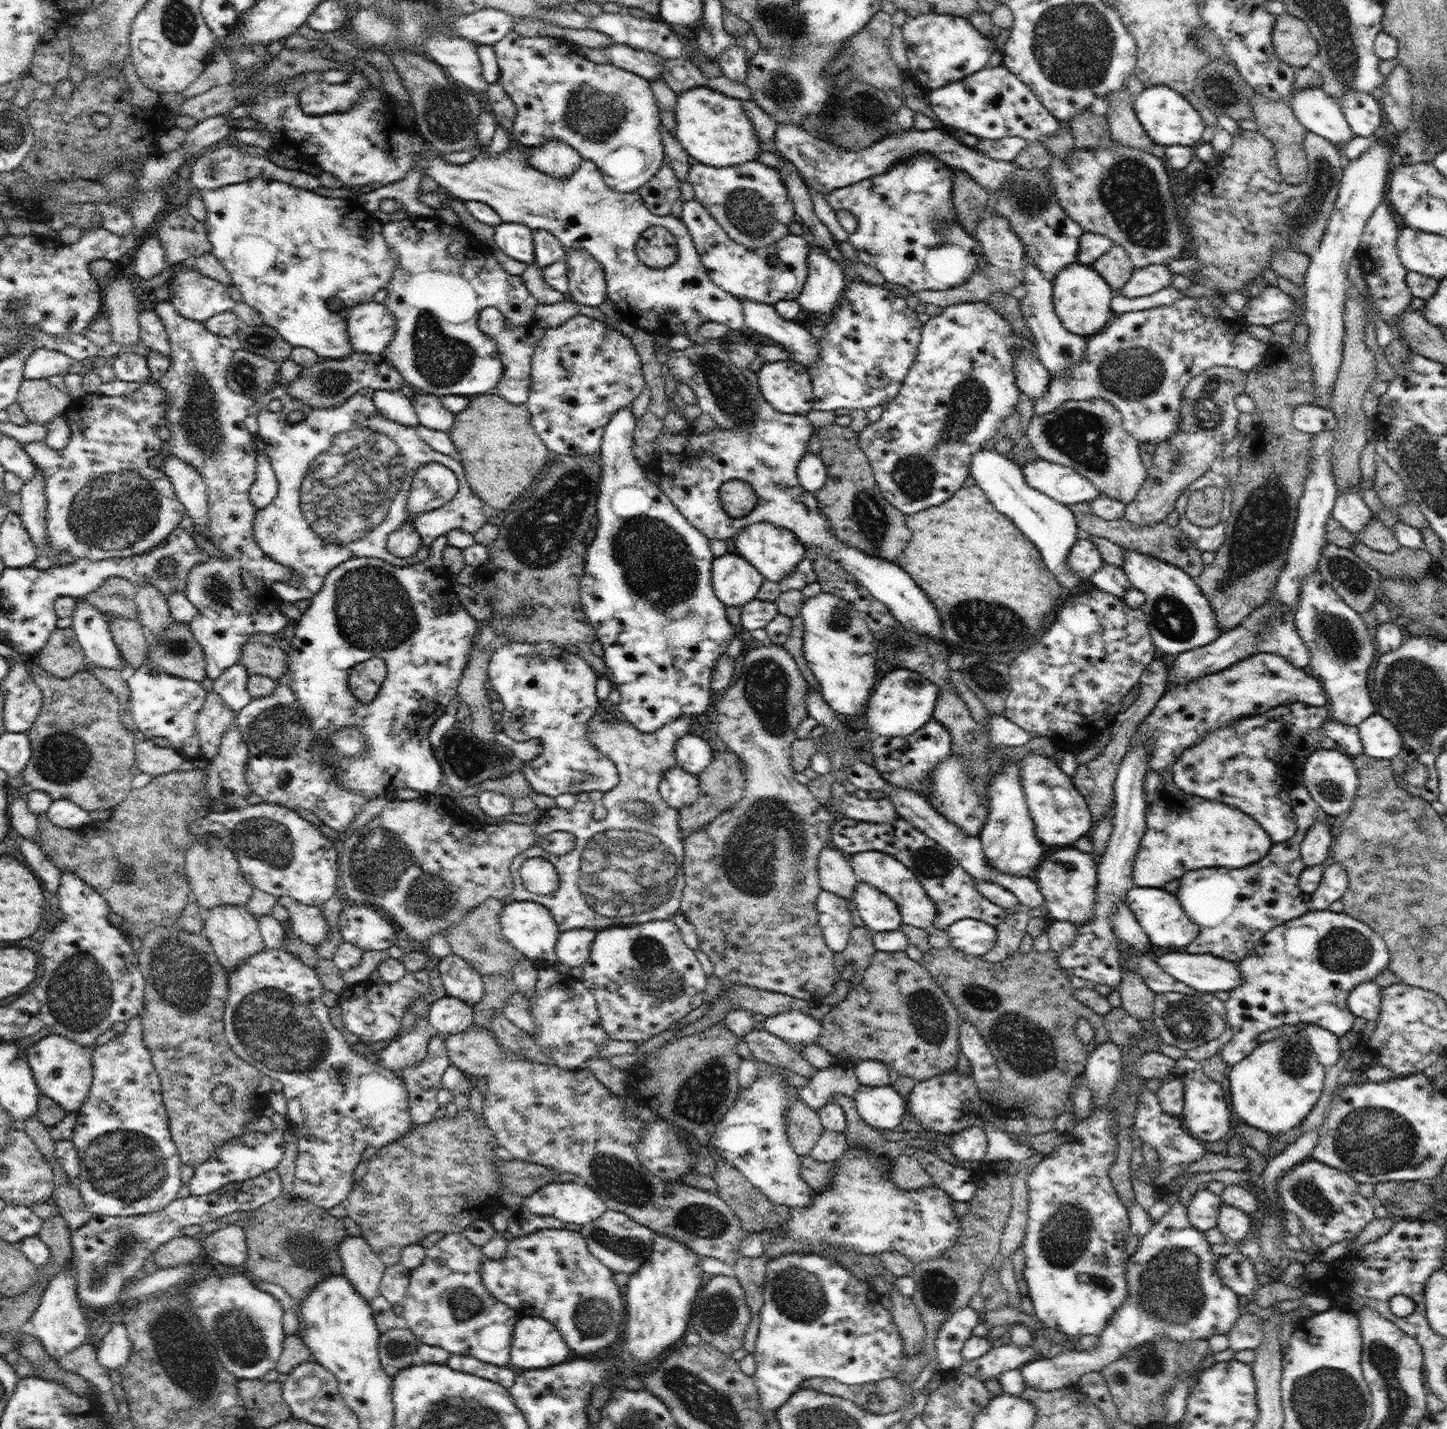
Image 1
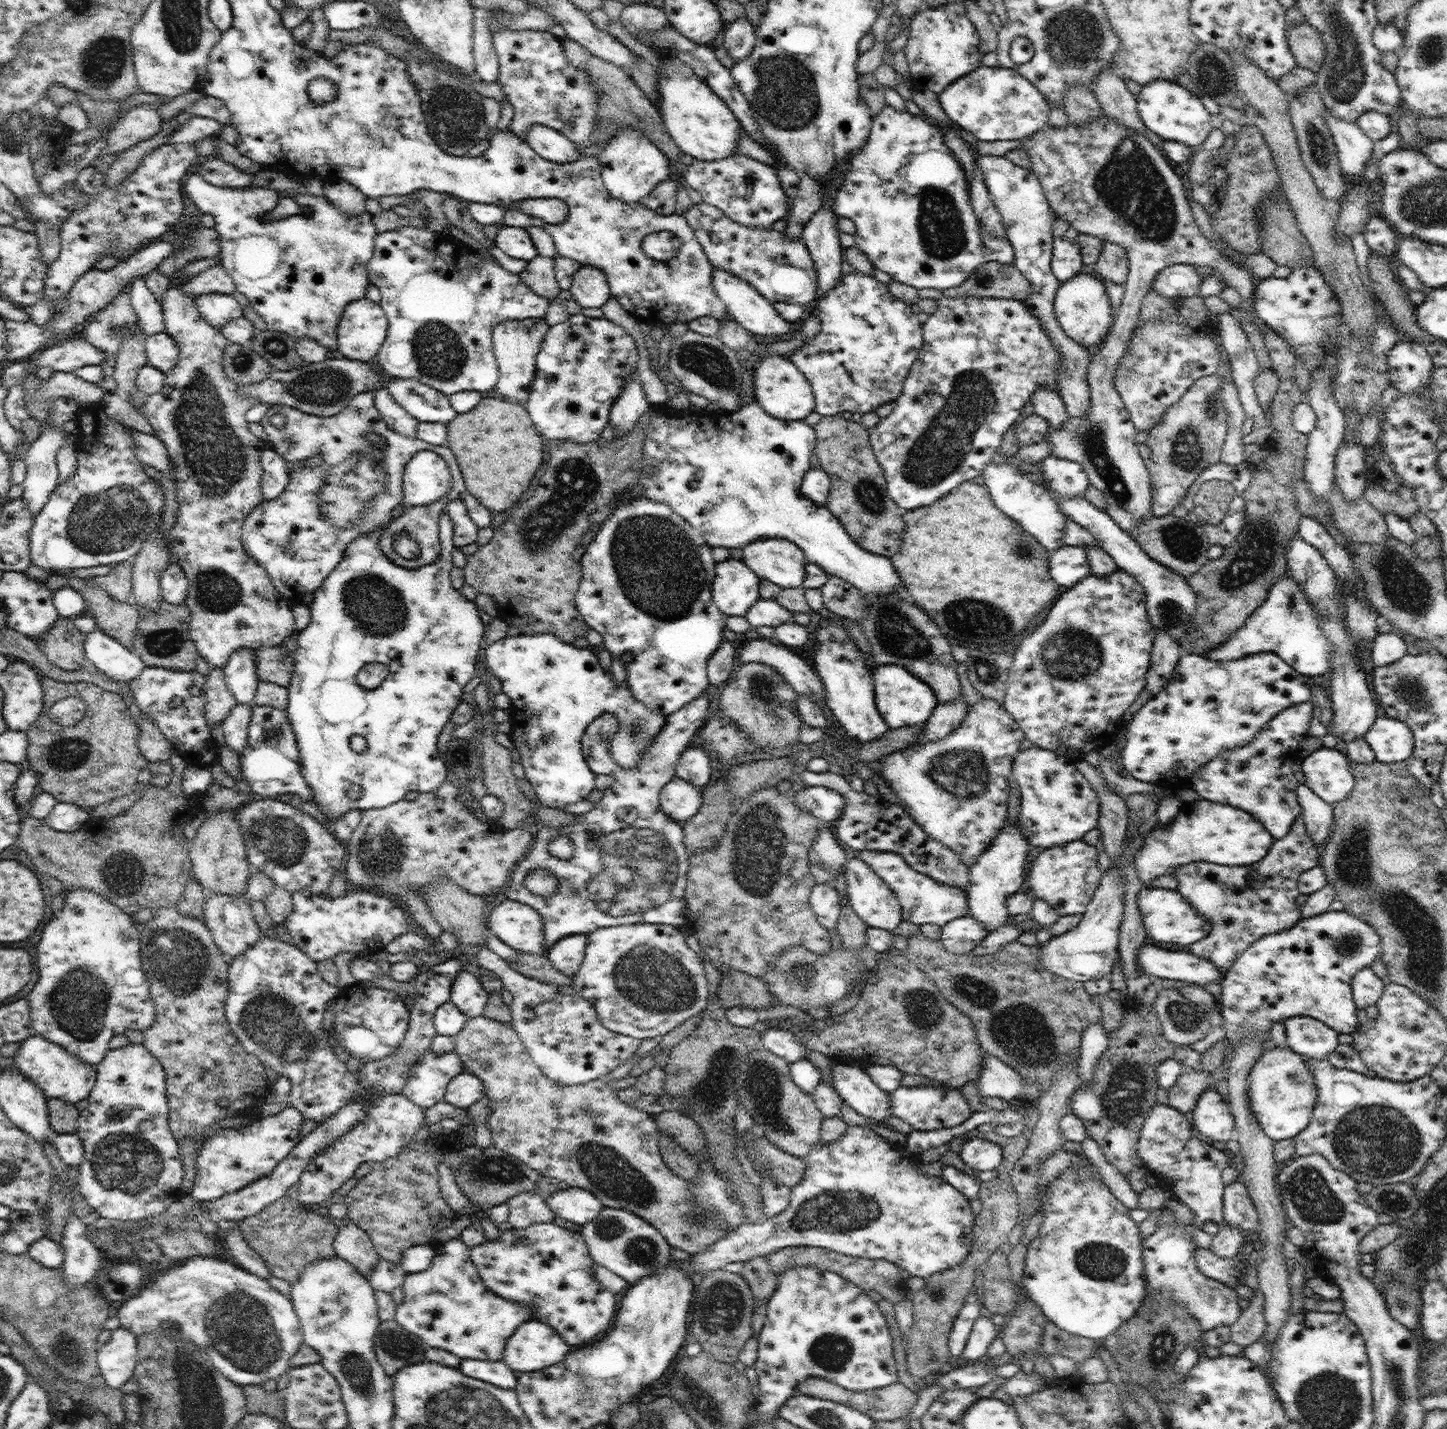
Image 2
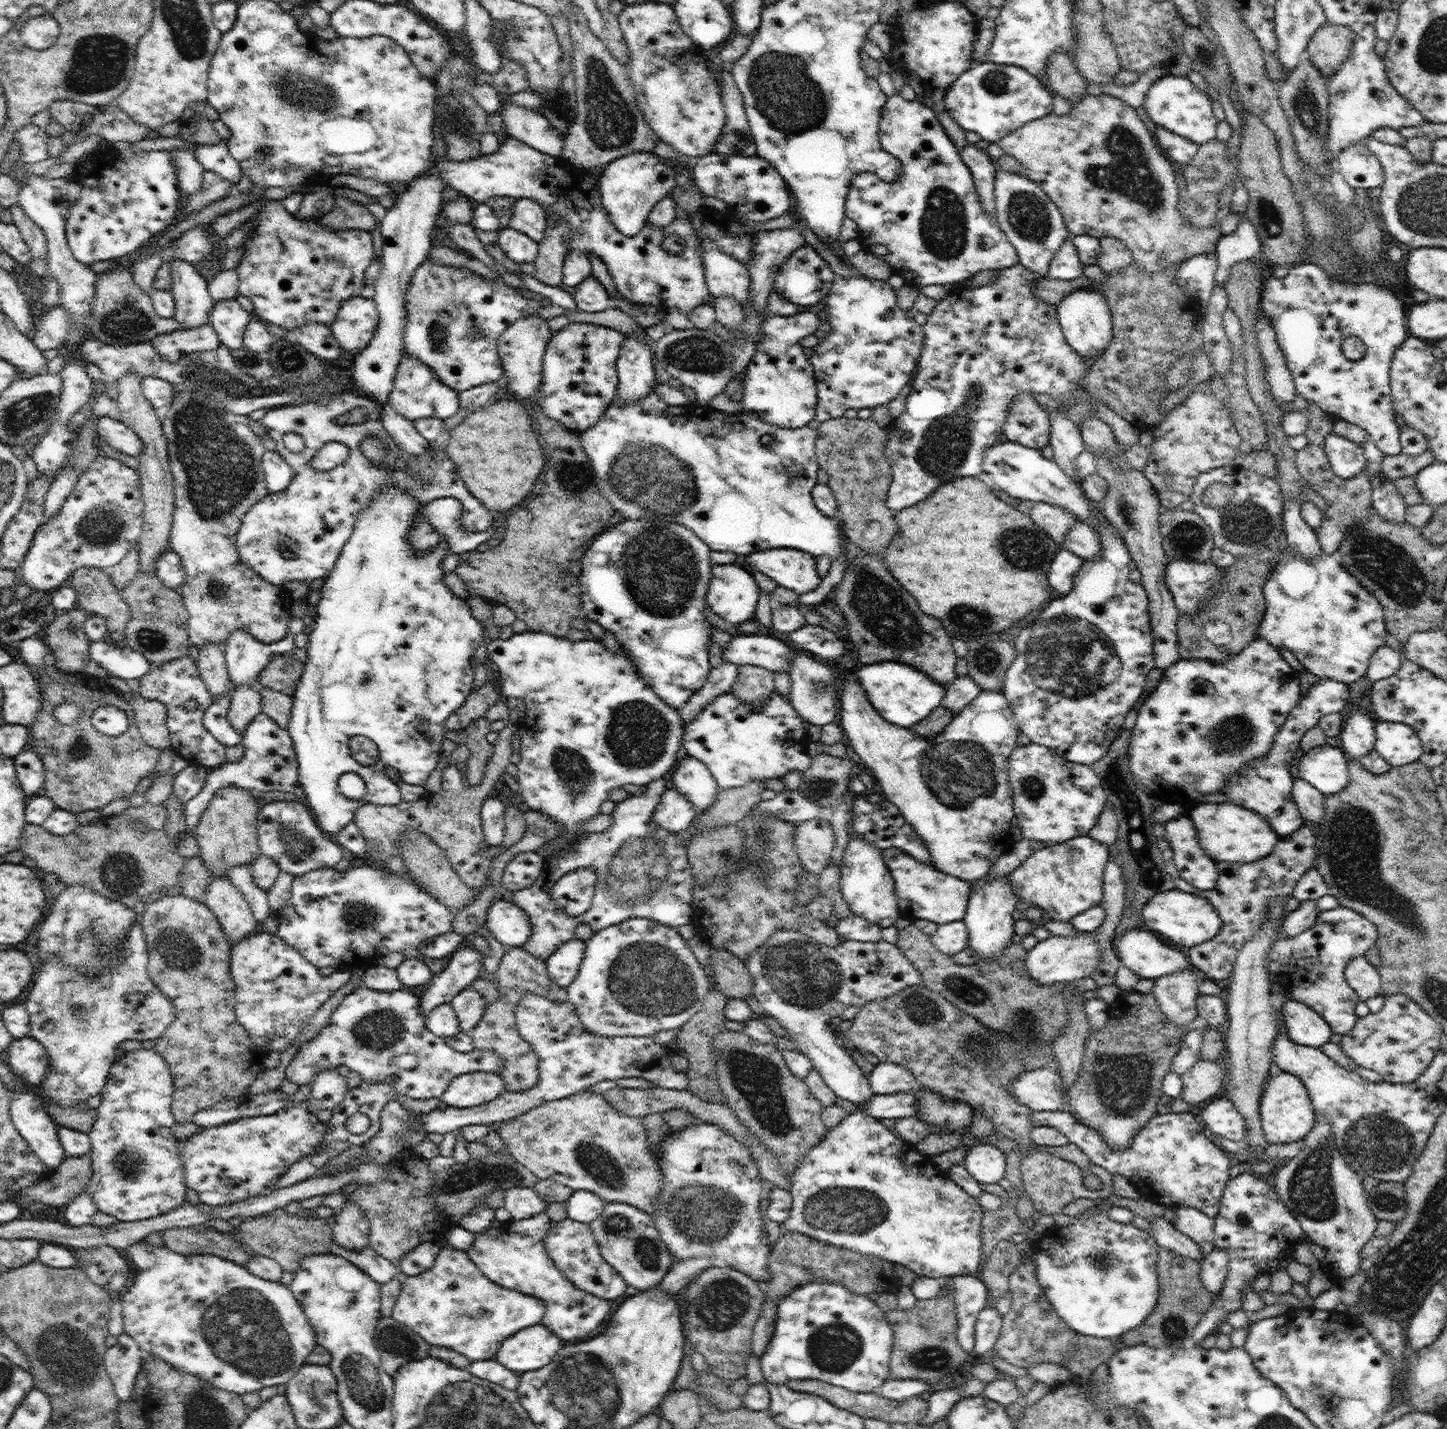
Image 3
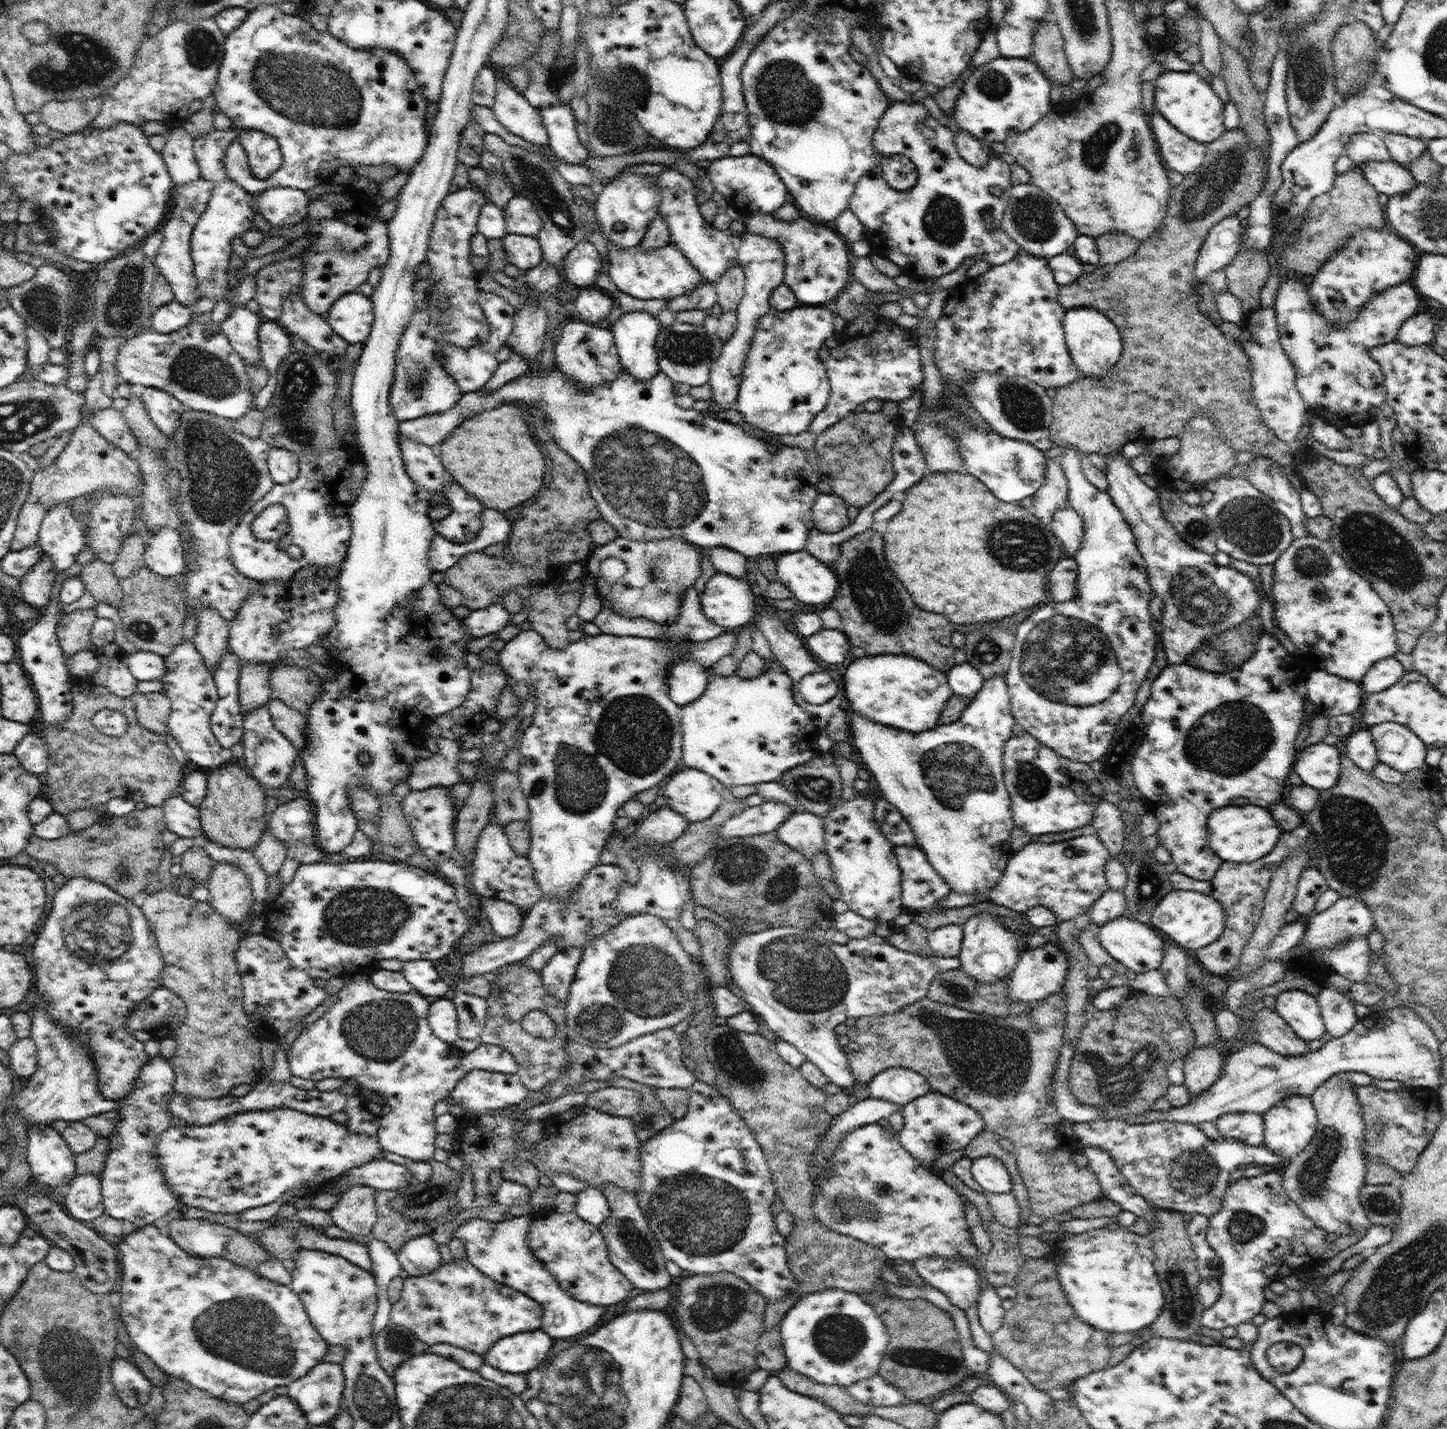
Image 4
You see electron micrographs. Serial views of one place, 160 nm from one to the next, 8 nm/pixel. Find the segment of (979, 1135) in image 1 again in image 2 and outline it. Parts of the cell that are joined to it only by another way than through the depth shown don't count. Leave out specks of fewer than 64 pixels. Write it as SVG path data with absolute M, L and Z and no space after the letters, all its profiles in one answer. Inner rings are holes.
M972 1138L960 1147L960 1157L974 1171L997 1170L1002 1163L1002 1150L994 1142Z

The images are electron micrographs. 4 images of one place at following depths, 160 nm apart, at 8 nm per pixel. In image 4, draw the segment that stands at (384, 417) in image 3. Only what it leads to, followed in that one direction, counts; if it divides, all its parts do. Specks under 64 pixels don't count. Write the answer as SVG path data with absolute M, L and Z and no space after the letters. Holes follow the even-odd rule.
M399 436L403 463L408 476L424 490L443 492L449 484L450 473L445 469L441 457L434 454L430 446Z

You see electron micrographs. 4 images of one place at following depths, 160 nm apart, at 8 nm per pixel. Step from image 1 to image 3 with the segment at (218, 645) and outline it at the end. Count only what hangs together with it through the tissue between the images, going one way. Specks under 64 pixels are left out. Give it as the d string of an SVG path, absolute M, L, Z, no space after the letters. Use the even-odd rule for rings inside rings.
M170 259L172 262L171 293L175 300L175 321L181 322L184 329L199 327L208 322L213 309L214 300L208 290L207 281L200 276L192 263L180 259ZM195 390L175 393L172 406L164 414L161 427L168 441L168 454L173 474L175 509L169 534L169 548L181 558L185 570L181 586L183 603L189 613L187 634L192 646L224 644L234 631L248 631L254 640L271 645L288 636L292 616L286 611L282 587L270 584L243 560L236 546L236 535L243 516L268 493L265 472L261 466L265 453L261 437L249 427L249 418L226 411L219 402Z

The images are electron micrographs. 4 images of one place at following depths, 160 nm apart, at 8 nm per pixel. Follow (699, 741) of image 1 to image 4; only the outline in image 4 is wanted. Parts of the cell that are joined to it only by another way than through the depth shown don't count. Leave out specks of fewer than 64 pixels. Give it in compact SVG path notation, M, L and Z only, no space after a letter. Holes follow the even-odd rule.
M681 765L662 792L665 806L679 812L690 823L706 820L716 812L724 788L711 774Z

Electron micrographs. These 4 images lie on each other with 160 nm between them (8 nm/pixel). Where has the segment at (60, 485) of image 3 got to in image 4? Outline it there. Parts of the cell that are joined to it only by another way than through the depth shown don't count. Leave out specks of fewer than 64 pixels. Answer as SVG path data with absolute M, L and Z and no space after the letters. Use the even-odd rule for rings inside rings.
M70 501L61 502L50 508L38 533L38 543L50 555L56 574L66 572L87 544L80 521L74 518L69 504Z

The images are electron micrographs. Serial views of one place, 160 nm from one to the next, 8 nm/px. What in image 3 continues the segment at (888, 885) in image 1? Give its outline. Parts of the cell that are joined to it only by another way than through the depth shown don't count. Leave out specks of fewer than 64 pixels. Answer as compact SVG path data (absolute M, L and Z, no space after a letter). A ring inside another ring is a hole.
M900 848L882 849L886 866L895 880L895 892L902 918L931 920L938 925L963 920L972 884L946 874L932 865L917 861Z

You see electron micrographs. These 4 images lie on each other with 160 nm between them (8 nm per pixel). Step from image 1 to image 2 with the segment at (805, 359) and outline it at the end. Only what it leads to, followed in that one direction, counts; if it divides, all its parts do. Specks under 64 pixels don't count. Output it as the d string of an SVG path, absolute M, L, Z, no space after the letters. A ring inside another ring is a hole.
M715 268L712 274L712 286L715 288L720 300L724 302L729 316L736 319L736 322L749 330L749 332L753 332L755 335L767 336L771 341L774 340L773 336L779 336L779 338L783 339L795 336L795 333L790 330L791 323L784 320L778 314L774 305L750 283L740 280L738 276L734 276L730 272Z

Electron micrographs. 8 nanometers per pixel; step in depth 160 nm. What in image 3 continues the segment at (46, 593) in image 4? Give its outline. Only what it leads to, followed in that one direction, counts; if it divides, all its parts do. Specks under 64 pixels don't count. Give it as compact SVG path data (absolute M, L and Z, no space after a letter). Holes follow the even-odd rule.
M101 454L79 475L79 479L62 505L58 516L42 522L34 535L32 546L19 566L19 581L33 590L55 591L71 573L82 567L92 567L109 571L116 566L129 550L136 548L143 529L144 501L142 499L139 473L119 459Z

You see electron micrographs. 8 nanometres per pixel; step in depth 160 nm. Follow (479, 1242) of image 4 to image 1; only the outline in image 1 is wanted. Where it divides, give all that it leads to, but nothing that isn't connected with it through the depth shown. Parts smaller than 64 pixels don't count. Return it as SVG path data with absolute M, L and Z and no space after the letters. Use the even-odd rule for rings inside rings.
M540 1230L512 1238L503 1259L483 1256L481 1279L488 1292L513 1308L520 1319L540 1316L554 1323L570 1350L580 1356L610 1348L627 1316L624 1291L616 1286L614 1273L589 1251L586 1240L574 1230Z

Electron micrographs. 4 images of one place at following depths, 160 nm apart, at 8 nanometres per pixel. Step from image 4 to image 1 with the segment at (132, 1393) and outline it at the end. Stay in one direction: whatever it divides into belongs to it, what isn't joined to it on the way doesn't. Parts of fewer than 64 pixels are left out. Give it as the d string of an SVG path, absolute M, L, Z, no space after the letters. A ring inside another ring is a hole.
M113 1323L110 1331L97 1343L97 1361L108 1370L120 1370L130 1360L132 1343L127 1328Z

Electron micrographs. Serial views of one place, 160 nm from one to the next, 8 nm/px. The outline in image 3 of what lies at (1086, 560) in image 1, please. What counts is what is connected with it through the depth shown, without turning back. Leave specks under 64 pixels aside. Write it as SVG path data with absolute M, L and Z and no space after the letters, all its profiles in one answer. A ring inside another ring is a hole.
M1062 548L1056 553L1056 556L1050 562L1048 578L1053 590L1058 590L1060 594L1072 592L1076 573L1084 564L1084 560L1076 554L1072 554L1068 549Z

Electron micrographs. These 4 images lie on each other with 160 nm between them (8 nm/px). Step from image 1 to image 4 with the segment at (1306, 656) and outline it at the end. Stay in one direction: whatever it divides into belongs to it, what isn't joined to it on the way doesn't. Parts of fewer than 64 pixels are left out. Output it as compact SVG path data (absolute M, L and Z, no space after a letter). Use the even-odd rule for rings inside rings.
M1306 535L1293 539L1274 563L1273 595L1276 600L1273 624L1278 626L1298 648L1306 650L1319 670L1346 680L1361 683L1369 668L1398 652L1395 625L1388 605L1372 588L1369 580L1353 571L1345 560L1336 554L1330 539Z

